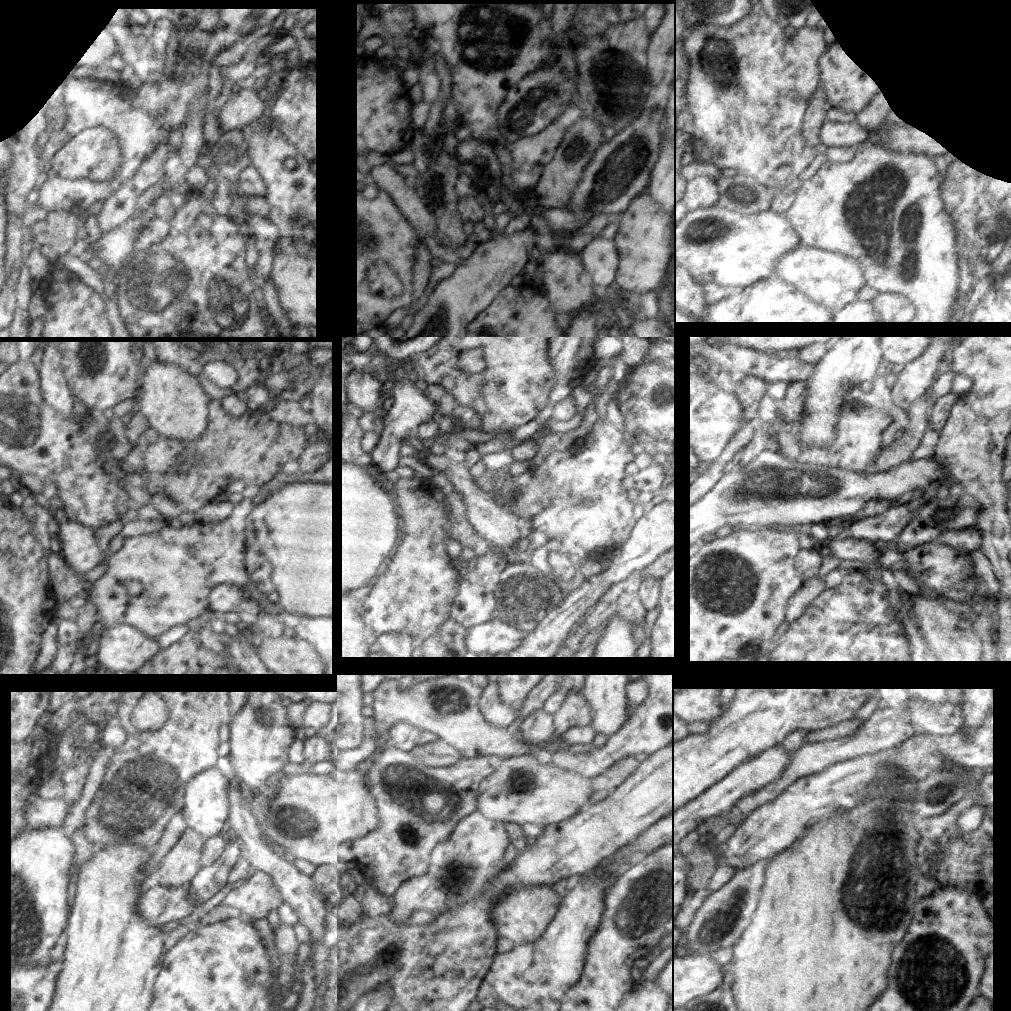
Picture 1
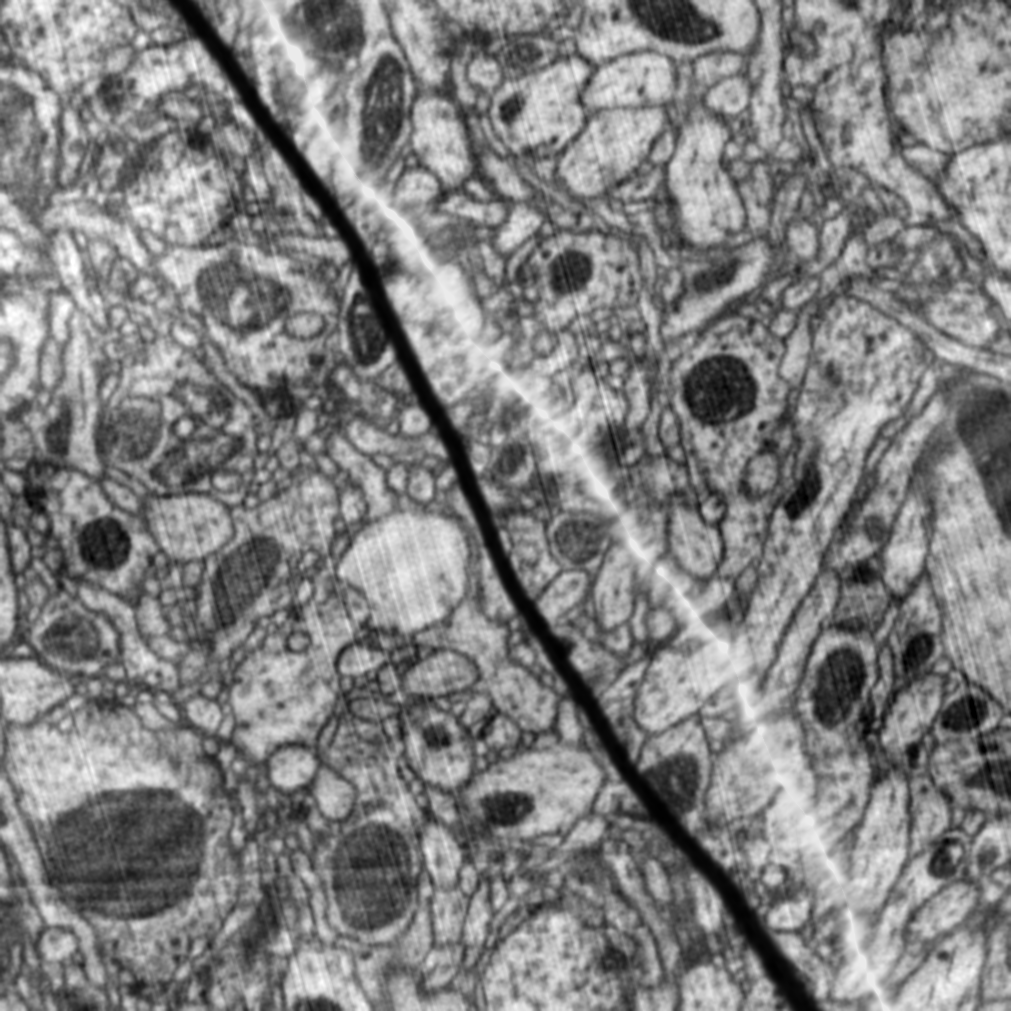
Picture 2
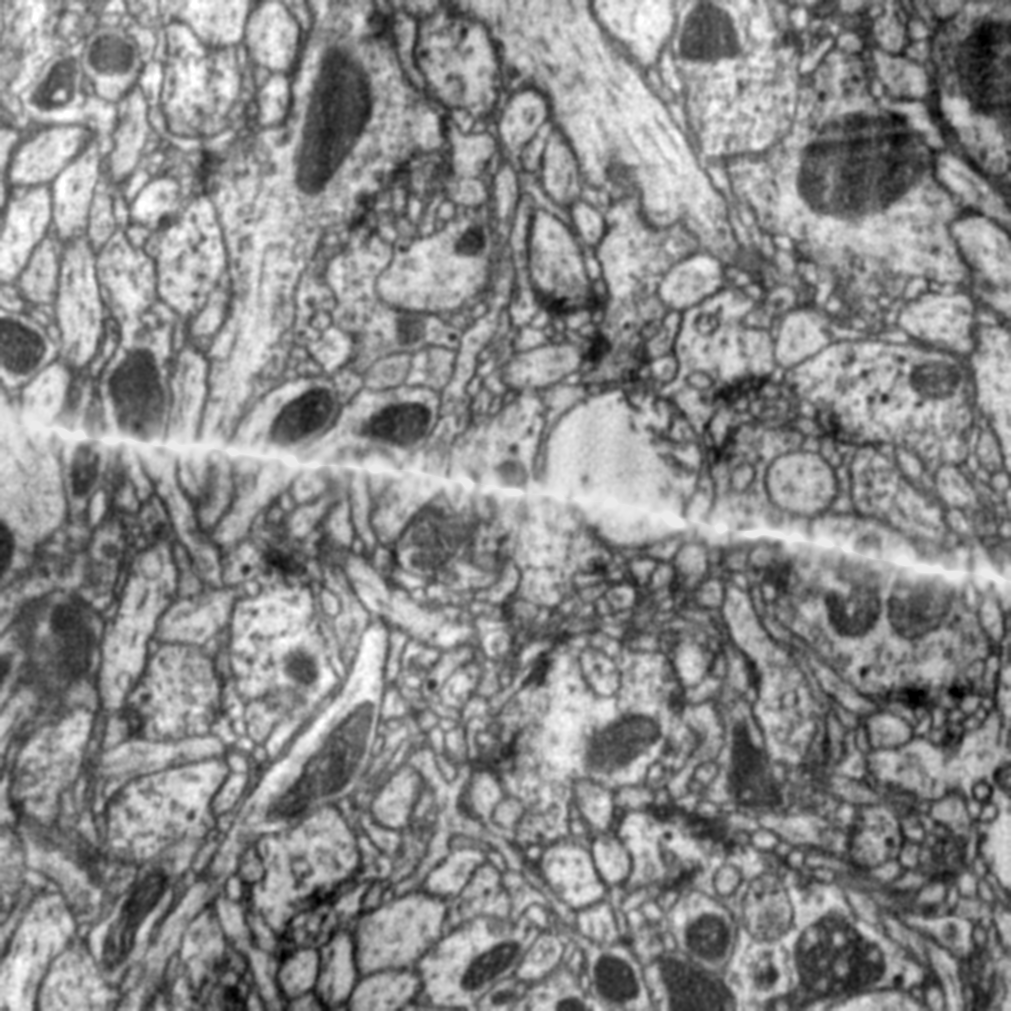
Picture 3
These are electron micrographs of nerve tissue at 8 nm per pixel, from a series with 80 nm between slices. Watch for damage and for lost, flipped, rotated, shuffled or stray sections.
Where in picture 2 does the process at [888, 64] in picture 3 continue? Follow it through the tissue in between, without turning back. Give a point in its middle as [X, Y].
[56, 945]

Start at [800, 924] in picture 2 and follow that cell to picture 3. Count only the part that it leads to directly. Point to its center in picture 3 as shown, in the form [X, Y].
[158, 199]

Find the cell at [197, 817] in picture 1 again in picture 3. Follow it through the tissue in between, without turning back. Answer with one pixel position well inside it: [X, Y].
[590, 224]

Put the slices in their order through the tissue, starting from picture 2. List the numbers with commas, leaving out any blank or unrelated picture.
2, 1, 3

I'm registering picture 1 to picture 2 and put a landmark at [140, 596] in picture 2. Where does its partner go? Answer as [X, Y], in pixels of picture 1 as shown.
[90, 424]

